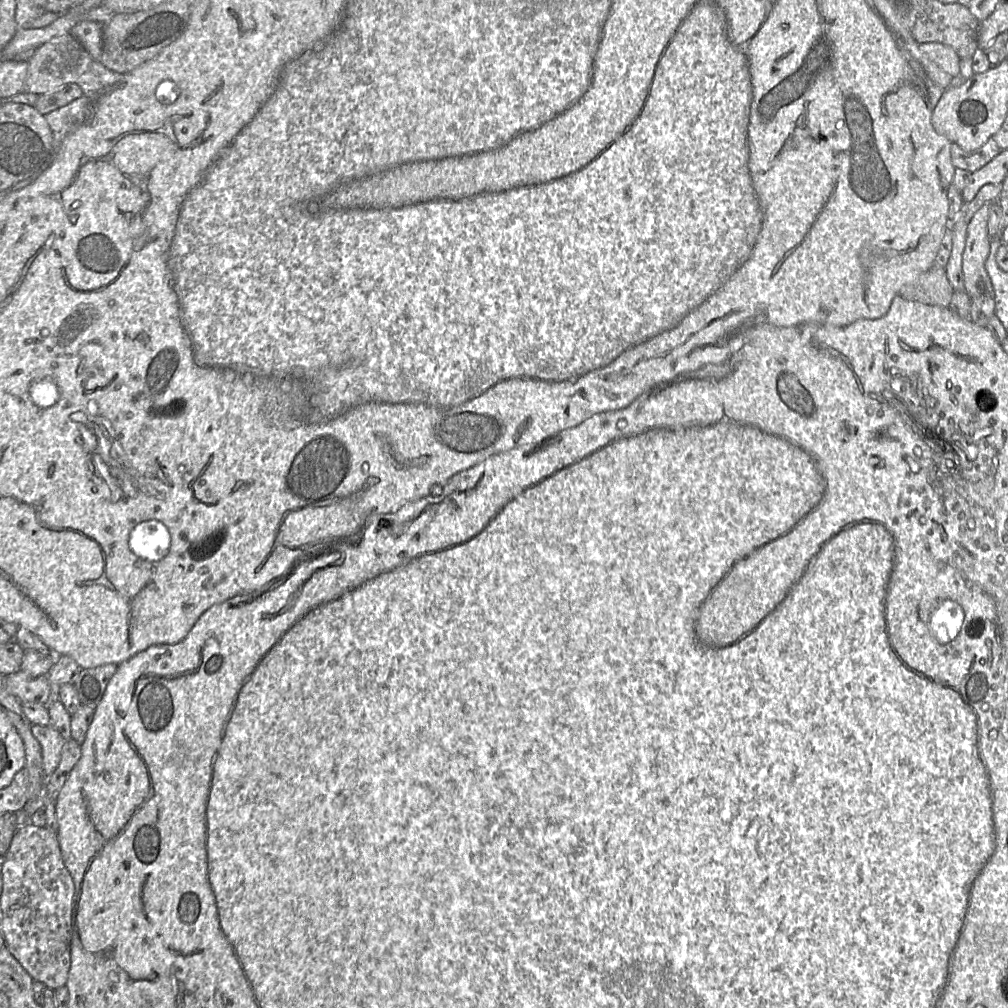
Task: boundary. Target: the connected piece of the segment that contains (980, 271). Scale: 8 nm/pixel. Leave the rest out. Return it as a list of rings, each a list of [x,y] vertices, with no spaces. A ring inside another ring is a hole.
[[[992,203],[983,205],[972,217],[967,228],[962,256],[965,292],[971,299],[994,299],[994,289],[985,263],[990,253],[991,239],[988,221]]]

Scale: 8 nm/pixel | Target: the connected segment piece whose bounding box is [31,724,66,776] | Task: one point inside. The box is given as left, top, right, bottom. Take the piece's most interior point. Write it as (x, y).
(51, 742)

